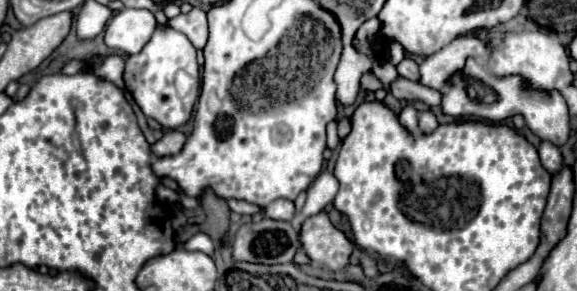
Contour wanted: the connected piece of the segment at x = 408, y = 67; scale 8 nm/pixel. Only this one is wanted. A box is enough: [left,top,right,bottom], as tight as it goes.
[397,58,419,82]

